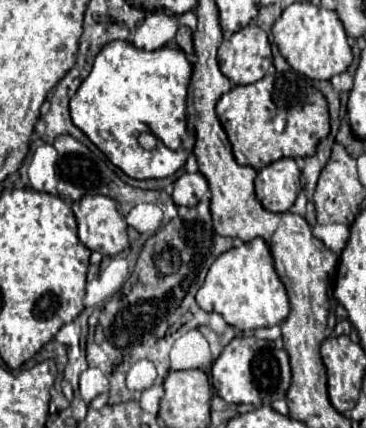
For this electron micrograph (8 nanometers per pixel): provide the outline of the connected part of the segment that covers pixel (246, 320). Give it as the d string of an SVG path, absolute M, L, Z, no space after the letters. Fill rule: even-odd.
M260 237L222 253L212 263L206 281L196 295L196 303L208 313L220 313L228 325L238 327L240 331L254 331L262 327L280 325L290 311L288 295L274 271L270 249Z

